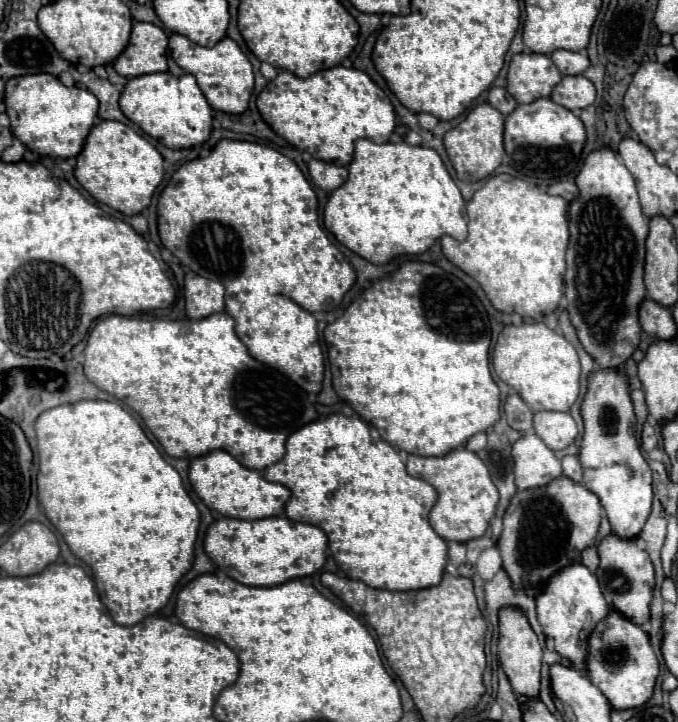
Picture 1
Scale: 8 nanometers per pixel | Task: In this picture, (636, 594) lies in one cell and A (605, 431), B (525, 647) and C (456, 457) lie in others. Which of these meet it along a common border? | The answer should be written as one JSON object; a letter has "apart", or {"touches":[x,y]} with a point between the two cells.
{"A":{"touches":[622,536]},"B":"apart","C":"apart"}

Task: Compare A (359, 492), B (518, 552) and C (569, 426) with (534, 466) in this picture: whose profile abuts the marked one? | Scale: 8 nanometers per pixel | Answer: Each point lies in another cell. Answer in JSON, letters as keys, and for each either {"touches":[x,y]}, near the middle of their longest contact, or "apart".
{"A":"apart","B":{"touches":[540,486]},"C":{"touches":[543,441]}}

